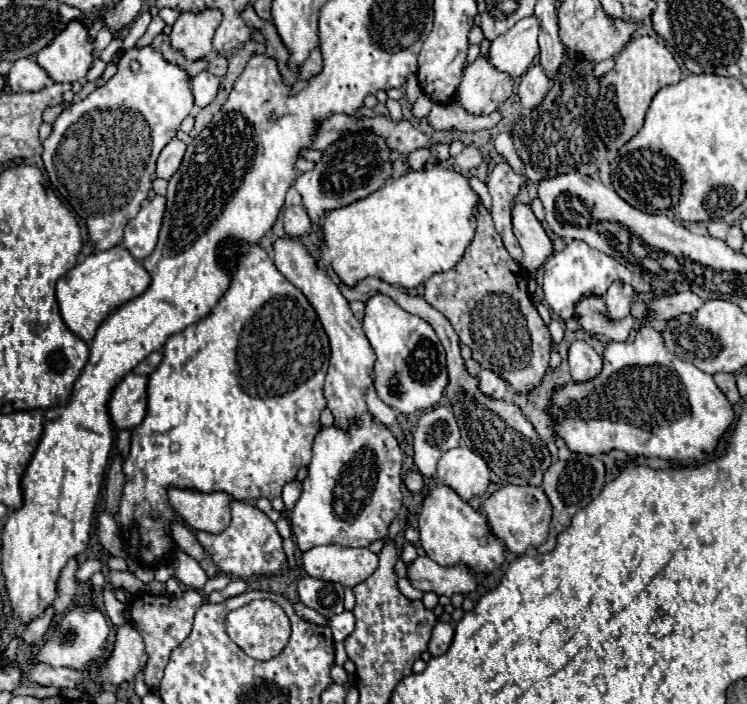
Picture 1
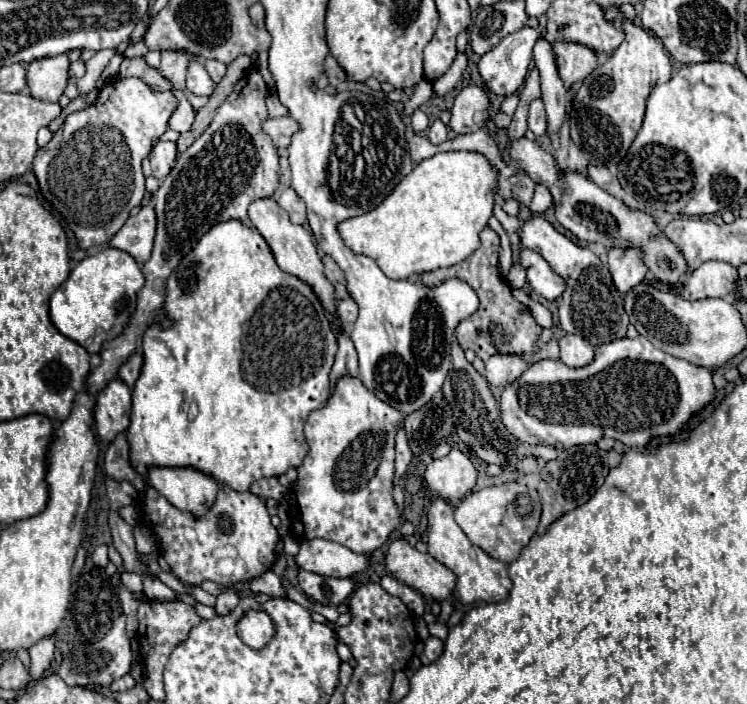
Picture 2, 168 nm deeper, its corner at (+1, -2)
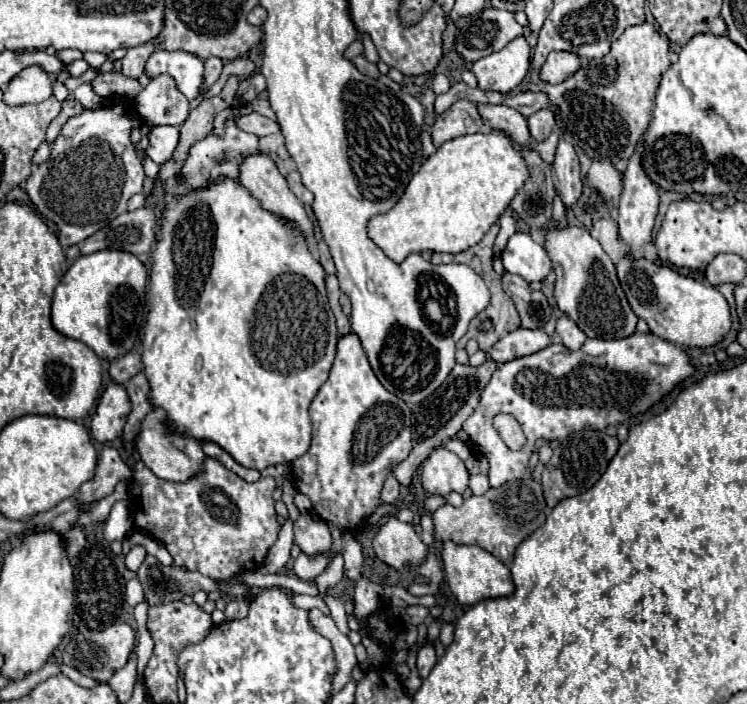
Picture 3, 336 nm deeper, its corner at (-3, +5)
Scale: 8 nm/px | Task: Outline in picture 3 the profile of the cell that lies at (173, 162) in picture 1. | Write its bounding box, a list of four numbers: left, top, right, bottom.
[147,126,179,164]

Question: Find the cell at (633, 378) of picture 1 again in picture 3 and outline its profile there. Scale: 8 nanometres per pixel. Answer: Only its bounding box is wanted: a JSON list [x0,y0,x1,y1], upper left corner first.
[463,334,693,488]

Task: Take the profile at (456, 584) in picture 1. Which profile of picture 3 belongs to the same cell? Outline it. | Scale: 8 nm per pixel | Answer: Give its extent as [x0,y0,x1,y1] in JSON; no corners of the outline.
[373,516,427,570]

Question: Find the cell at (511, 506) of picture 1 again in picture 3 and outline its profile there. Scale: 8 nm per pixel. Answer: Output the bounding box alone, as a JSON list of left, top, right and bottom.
[433,478,545,564]

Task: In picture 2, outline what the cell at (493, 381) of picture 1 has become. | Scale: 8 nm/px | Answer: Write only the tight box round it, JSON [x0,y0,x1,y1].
[485,355,527,387]

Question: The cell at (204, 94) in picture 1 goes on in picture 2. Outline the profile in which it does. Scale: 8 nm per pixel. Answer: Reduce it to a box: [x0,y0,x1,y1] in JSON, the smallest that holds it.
[187,61,215,95]

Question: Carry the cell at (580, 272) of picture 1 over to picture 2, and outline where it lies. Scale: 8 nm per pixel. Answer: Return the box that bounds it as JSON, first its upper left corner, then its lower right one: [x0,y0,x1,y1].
[519,249,567,301]

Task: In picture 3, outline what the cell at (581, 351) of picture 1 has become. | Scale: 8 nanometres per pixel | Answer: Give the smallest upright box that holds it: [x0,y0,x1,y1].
[557,316,585,350]

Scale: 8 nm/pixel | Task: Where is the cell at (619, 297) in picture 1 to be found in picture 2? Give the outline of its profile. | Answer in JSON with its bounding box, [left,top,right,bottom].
[609,249,647,295]

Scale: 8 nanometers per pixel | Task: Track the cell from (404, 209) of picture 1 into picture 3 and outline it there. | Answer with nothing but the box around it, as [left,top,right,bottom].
[369,132,529,262]

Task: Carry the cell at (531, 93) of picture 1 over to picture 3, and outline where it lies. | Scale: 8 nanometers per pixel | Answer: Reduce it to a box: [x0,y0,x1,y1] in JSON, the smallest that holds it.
[527,110,555,142]

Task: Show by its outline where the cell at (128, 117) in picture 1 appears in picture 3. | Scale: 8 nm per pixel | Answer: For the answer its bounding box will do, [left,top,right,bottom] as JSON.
[25,100,143,248]

